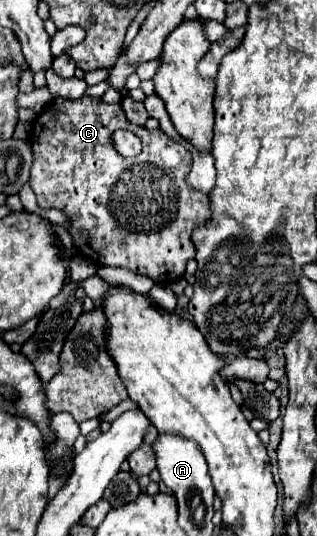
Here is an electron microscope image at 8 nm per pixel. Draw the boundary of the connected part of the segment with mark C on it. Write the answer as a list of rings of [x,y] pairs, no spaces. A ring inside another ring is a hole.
[[[90,96],[78,100],[56,98],[34,118],[30,142],[34,154],[30,186],[38,198],[38,206],[44,210],[62,210],[68,216],[72,244],[82,256],[94,260],[98,266],[128,268],[158,284],[170,284],[184,276],[186,262],[196,254],[190,234],[210,218],[206,194],[192,190],[184,180],[192,166],[192,156],[186,146],[170,140],[160,128],[146,130],[128,122],[120,104],[106,104],[102,98]],[[118,128],[132,130],[142,138],[142,154],[122,158],[112,148],[110,134]]]

